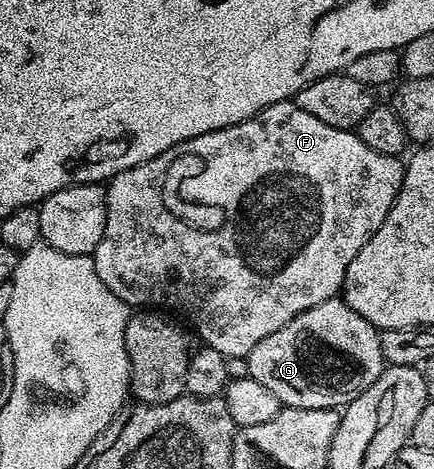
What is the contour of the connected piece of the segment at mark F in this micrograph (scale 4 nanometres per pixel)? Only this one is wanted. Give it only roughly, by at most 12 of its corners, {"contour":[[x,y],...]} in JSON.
{"contour":[[291,100],[106,185],[94,275],[246,358],[404,161]]}

